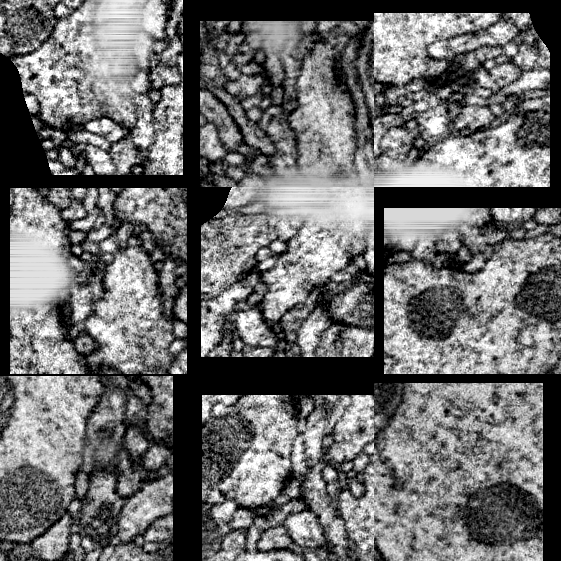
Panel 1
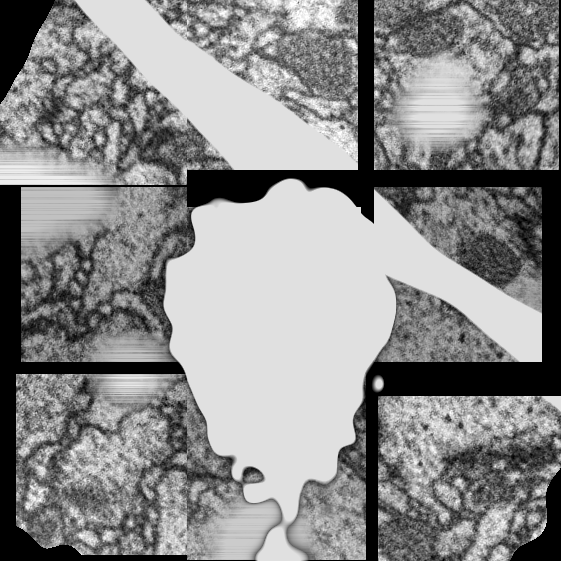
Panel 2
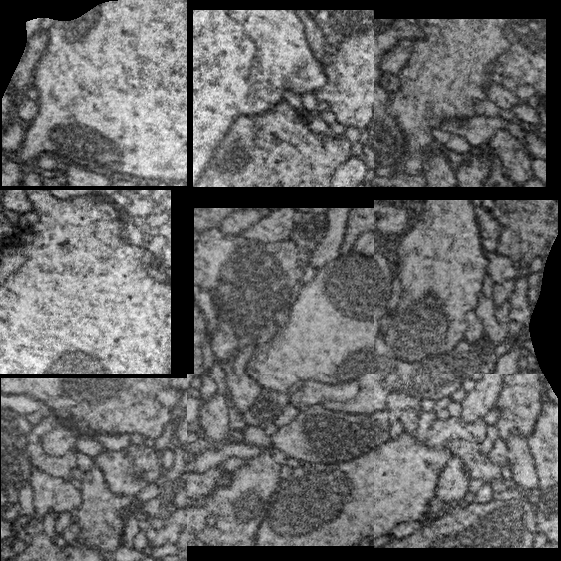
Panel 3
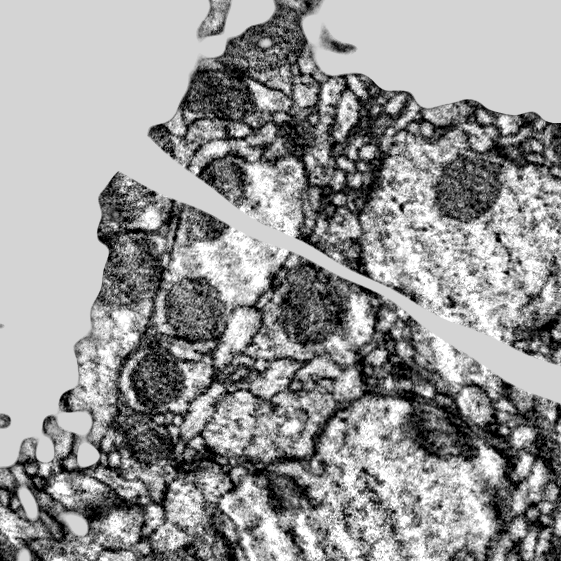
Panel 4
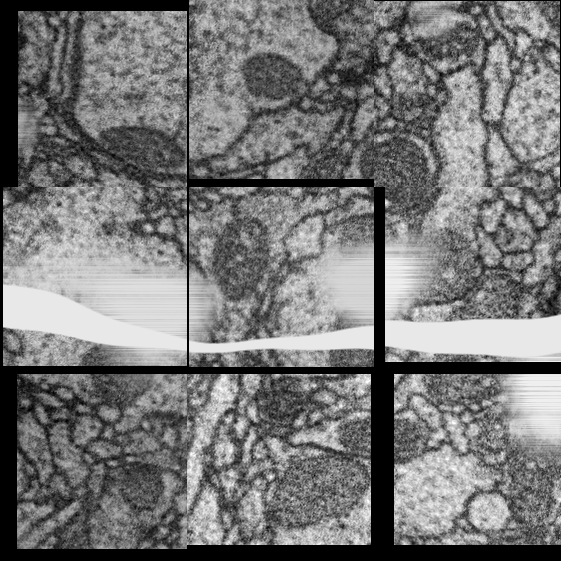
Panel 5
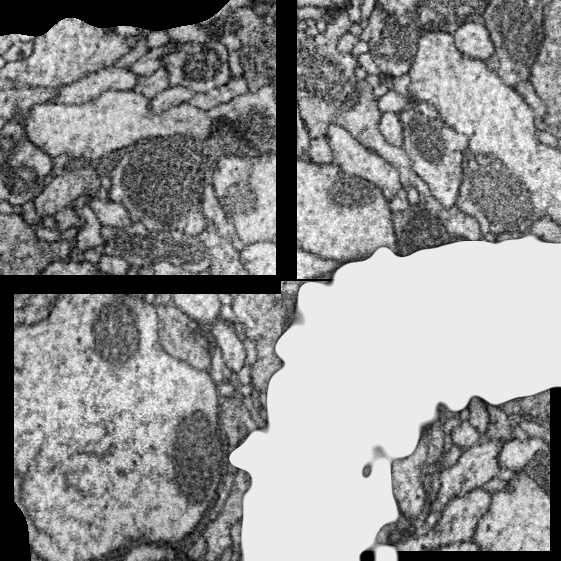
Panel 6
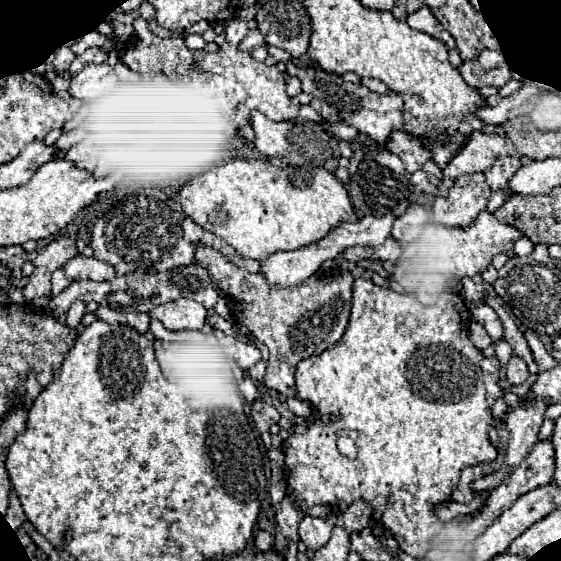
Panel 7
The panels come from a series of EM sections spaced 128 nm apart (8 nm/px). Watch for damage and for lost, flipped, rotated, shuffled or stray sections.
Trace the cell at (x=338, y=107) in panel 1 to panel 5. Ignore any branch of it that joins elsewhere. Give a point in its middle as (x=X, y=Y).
(x=443, y=264)

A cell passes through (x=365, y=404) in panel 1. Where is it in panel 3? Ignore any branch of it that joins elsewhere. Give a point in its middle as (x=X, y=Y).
(x=128, y=470)

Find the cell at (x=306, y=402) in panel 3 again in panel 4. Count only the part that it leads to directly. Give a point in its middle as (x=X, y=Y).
(x=217, y=148)

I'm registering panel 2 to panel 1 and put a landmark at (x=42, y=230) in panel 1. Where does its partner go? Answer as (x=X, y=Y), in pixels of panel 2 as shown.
(x=140, y=327)

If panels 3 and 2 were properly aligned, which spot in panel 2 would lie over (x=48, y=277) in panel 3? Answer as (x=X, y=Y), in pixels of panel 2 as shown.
(x=459, y=425)

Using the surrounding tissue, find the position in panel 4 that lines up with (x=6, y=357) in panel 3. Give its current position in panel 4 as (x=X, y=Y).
(x=544, y=211)

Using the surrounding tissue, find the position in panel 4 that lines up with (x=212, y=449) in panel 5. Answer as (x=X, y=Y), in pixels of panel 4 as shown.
(x=353, y=101)

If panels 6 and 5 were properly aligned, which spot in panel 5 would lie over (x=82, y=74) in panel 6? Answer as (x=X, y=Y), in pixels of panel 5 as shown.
(x=517, y=117)

